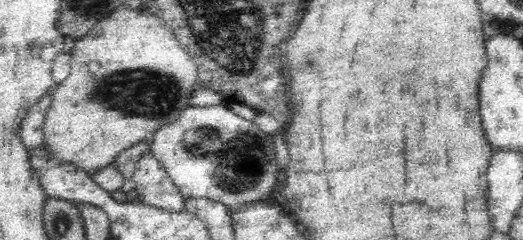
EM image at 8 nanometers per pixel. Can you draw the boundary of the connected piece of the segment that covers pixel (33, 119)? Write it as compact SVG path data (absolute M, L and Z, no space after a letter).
M47 94L37 102L25 116L23 124L21 124L21 139L23 143L33 151L39 147L45 147L43 142L44 122L50 105L52 104L52 97Z

